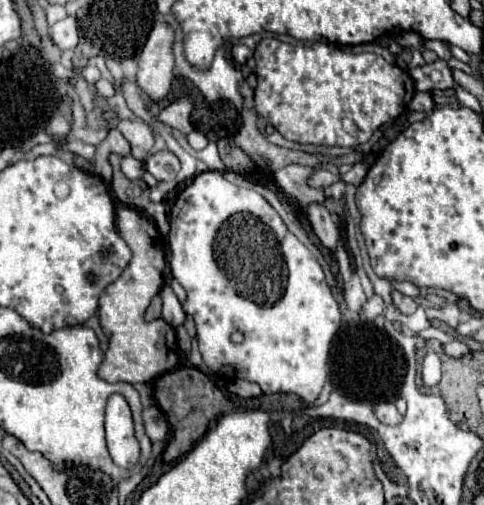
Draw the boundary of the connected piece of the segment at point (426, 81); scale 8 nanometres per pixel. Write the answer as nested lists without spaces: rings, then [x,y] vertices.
[[[437,60],[433,64],[423,64],[411,70],[411,78],[415,80],[415,88],[429,92],[429,90],[447,90],[455,86],[449,66],[445,60]]]

